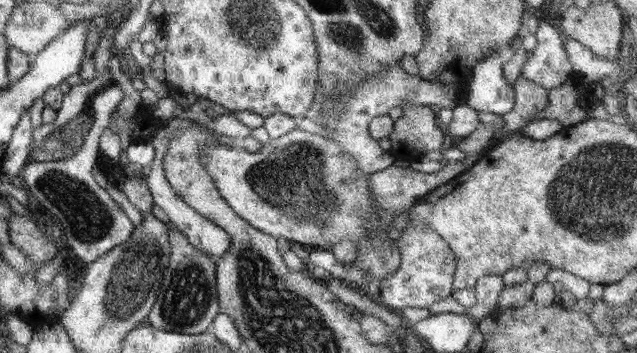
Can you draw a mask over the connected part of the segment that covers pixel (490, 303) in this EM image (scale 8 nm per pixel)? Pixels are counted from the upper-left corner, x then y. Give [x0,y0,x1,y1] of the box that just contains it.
[467,275,505,324]

